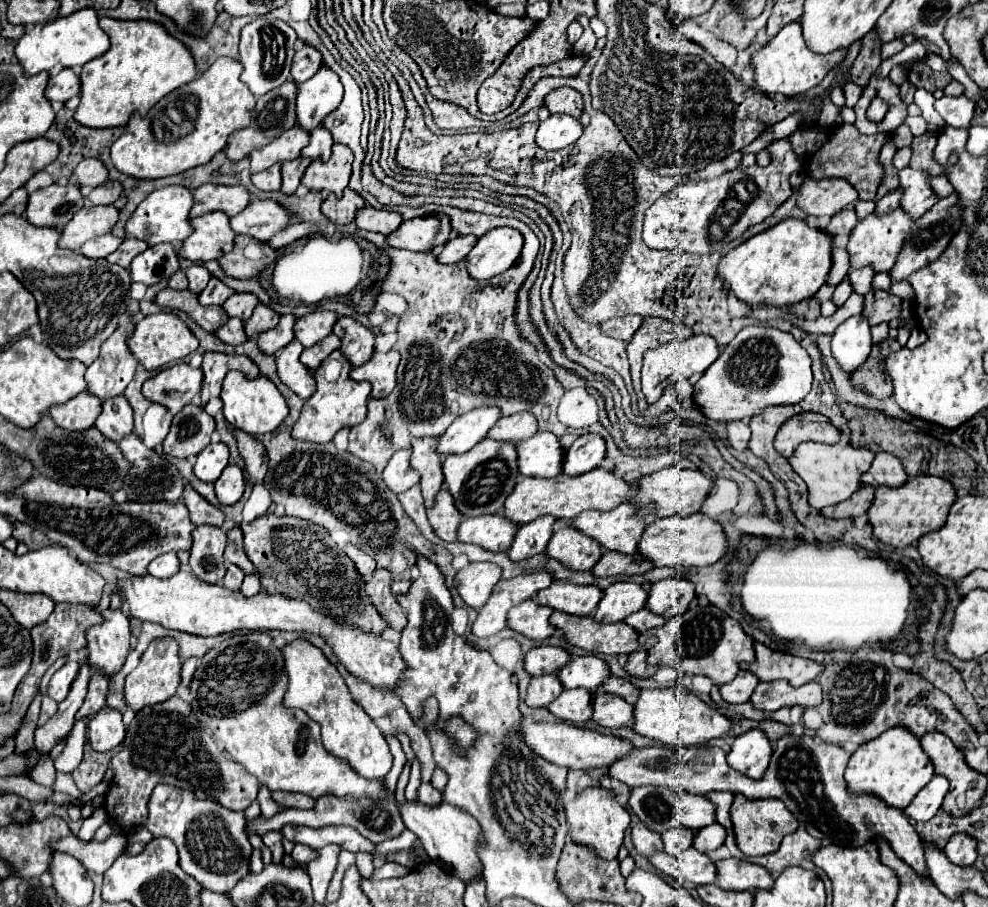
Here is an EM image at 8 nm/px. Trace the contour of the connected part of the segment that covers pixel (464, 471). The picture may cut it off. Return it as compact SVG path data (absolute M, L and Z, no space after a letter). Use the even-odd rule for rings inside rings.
M485 437L479 441L471 451L461 453L461 455L447 455L443 459L443 475L445 475L445 485L449 493L453 495L457 511L469 519L469 517L479 517L479 515L493 515L499 513L505 497L513 491L517 483L517 451L513 443L503 443L503 441L493 441Z

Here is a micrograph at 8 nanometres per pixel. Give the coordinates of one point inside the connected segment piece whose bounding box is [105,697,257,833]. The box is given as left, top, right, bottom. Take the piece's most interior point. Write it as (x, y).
(164, 744)

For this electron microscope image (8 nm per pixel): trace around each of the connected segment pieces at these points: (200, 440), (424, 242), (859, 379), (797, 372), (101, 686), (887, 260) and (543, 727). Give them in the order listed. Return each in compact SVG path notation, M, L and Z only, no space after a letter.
M185 405L175 417L173 417L173 425L169 429L169 435L163 441L163 453L169 457L177 457L177 459L187 459L191 455L201 453L207 445L209 445L209 437L215 431L215 421L211 415L205 413L203 407L197 405Z
M429 215L401 223L401 227L387 237L387 245L393 249L407 249L415 253L433 251L443 247L449 241L449 235L451 235L449 217Z
M887 338L881 345L875 345L865 365L861 365L853 375L853 385L871 393L877 399L885 399L893 393L889 373L885 373L885 357L889 352L901 349L897 339Z
M763 325L743 327L695 383L693 401L705 417L729 423L749 419L771 405L801 403L811 391L811 381L811 359L791 333Z
M103 675L93 677L93 679L89 681L85 701L83 701L81 709L79 709L79 711L77 711L77 715L75 715L75 721L83 719L83 717L91 717L93 713L97 713L99 709L103 709L103 707L105 707L107 687L109 687L109 679L105 679Z
M895 209L889 215L877 217L875 213L867 215L863 221L859 221L859 225L853 229L853 233L849 235L849 243L847 243L847 251L849 251L849 259L851 259L851 267L859 269L859 267L873 267L875 273L879 271L889 271L895 261L897 261L897 253L903 247L903 241L911 229L911 217L903 211L903 209Z
M521 721L521 739L537 753L539 757L545 757L545 761L551 761L555 765L567 767L567 769L605 769L613 761L625 757L629 751L633 751L633 745L629 741L617 739L613 735L601 735L597 731L579 729L569 723L539 723L539 721Z

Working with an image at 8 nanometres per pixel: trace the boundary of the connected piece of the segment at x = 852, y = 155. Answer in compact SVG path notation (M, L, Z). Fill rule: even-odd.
M841 125L837 127L829 141L807 161L807 175L813 179L829 179L829 177L839 177L849 181L857 193L861 201L871 201L877 193L877 187L881 185L885 171L883 165L879 163L879 151L883 147L883 143L889 139L889 135L885 133L877 133L877 135L861 135L855 125Z

